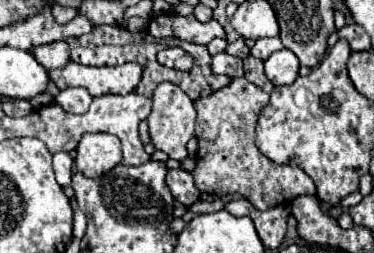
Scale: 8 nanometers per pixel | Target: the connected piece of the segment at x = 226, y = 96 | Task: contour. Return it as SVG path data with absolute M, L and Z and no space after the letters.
M240 77L240 79L232 79L232 83L228 87L224 87L222 91L216 91L214 95L208 95L204 99L198 99L198 103L194 103L198 117L196 117L196 139L198 139L198 153L196 153L196 169L192 171L194 183L202 193L210 193L210 195L234 195L240 193L242 197L246 197L256 209L272 209L280 203L284 203L284 197L298 197L298 195L310 195L310 177L292 165L278 165L274 161L270 161L266 155L262 155L258 151L258 147L254 145L254 127L256 127L256 119L258 113L266 107L268 103L268 93L264 93L262 89L258 89L254 83L250 83L248 79Z

